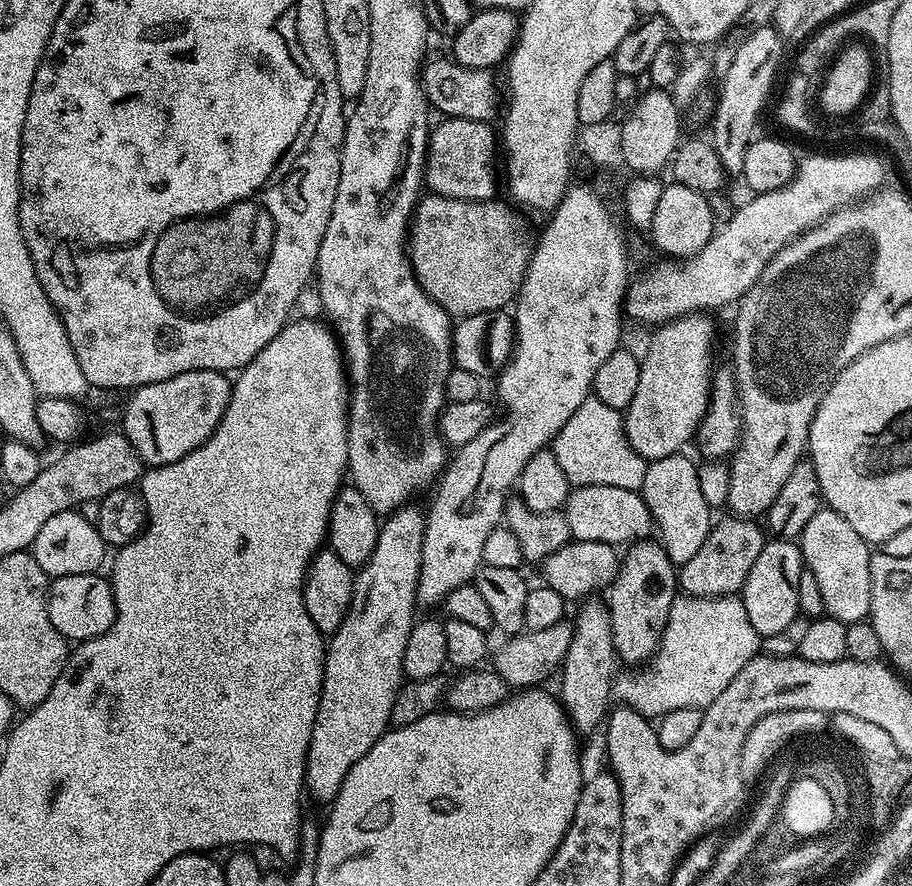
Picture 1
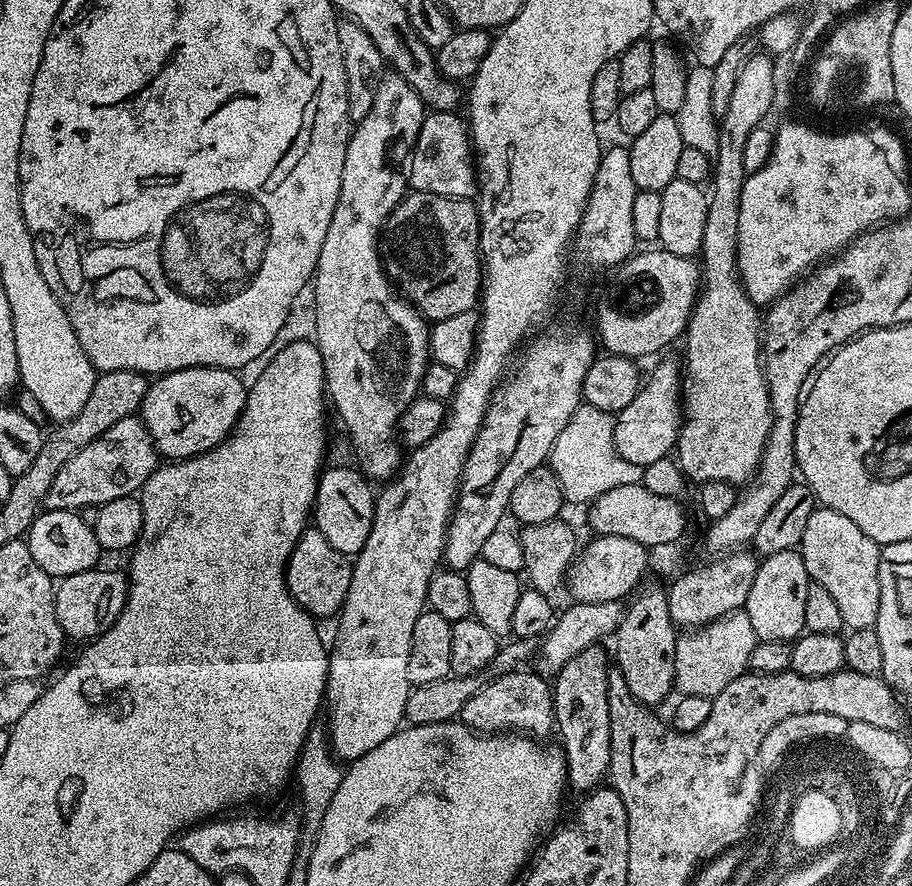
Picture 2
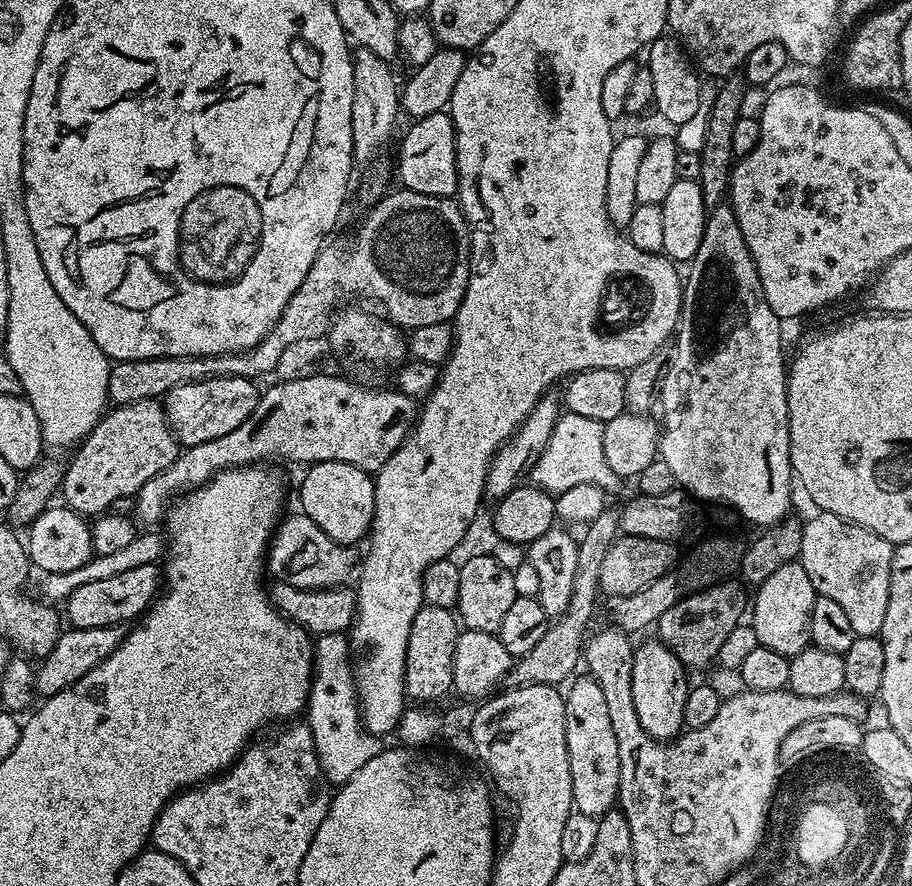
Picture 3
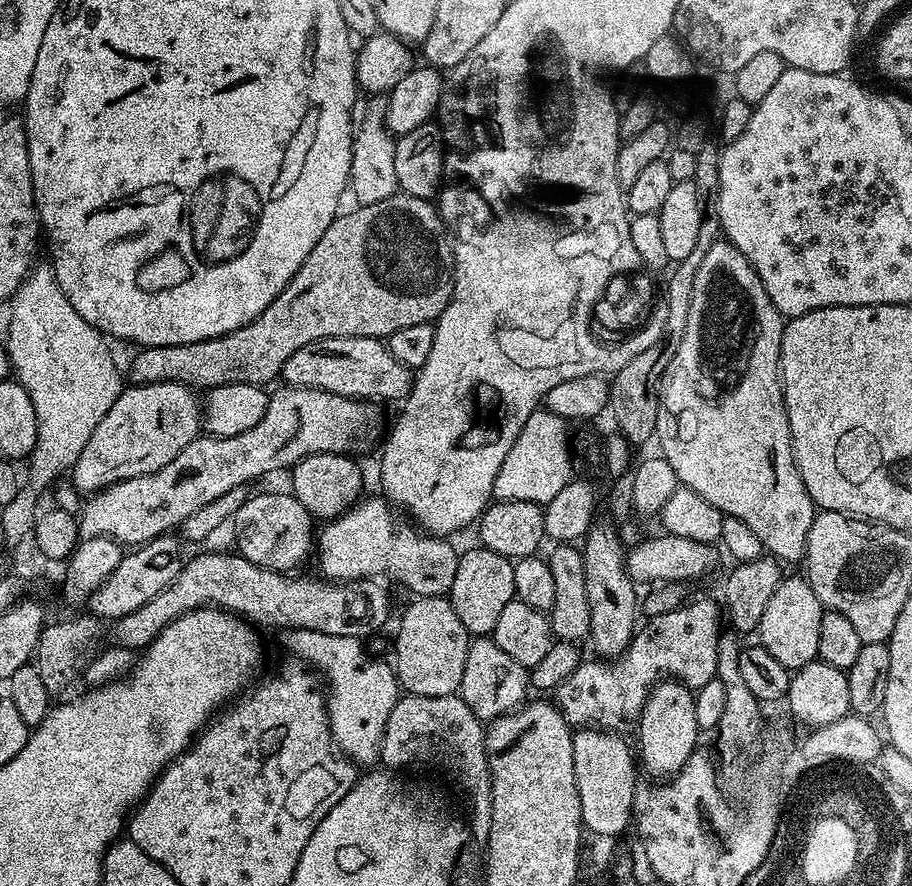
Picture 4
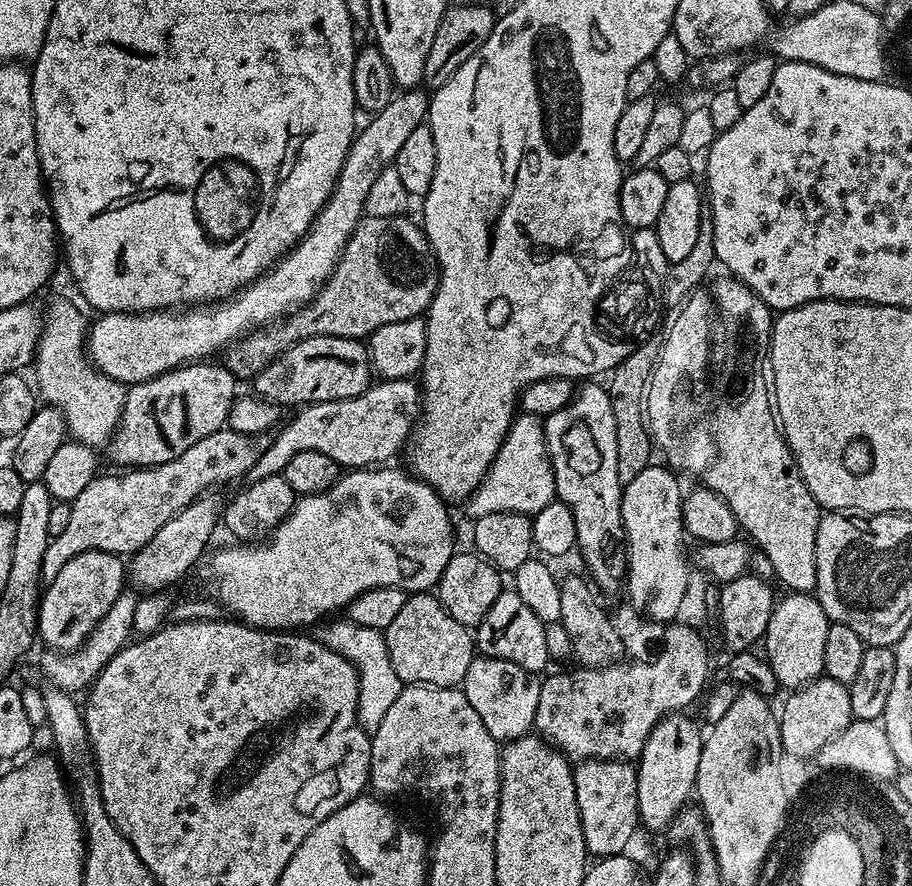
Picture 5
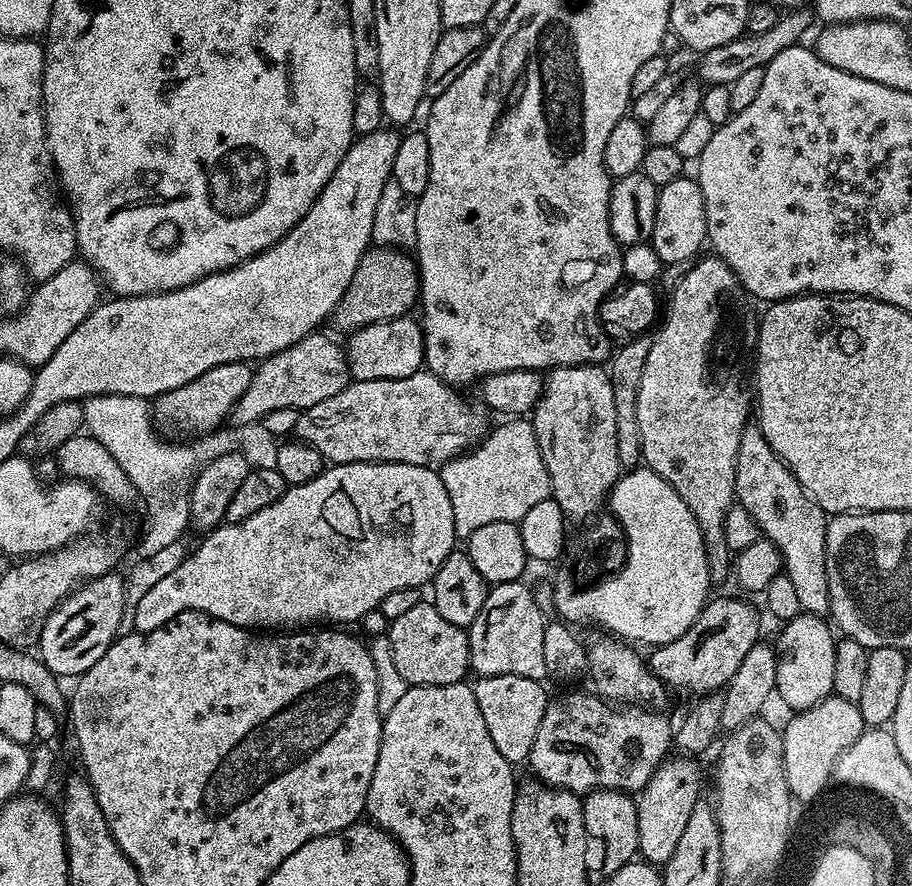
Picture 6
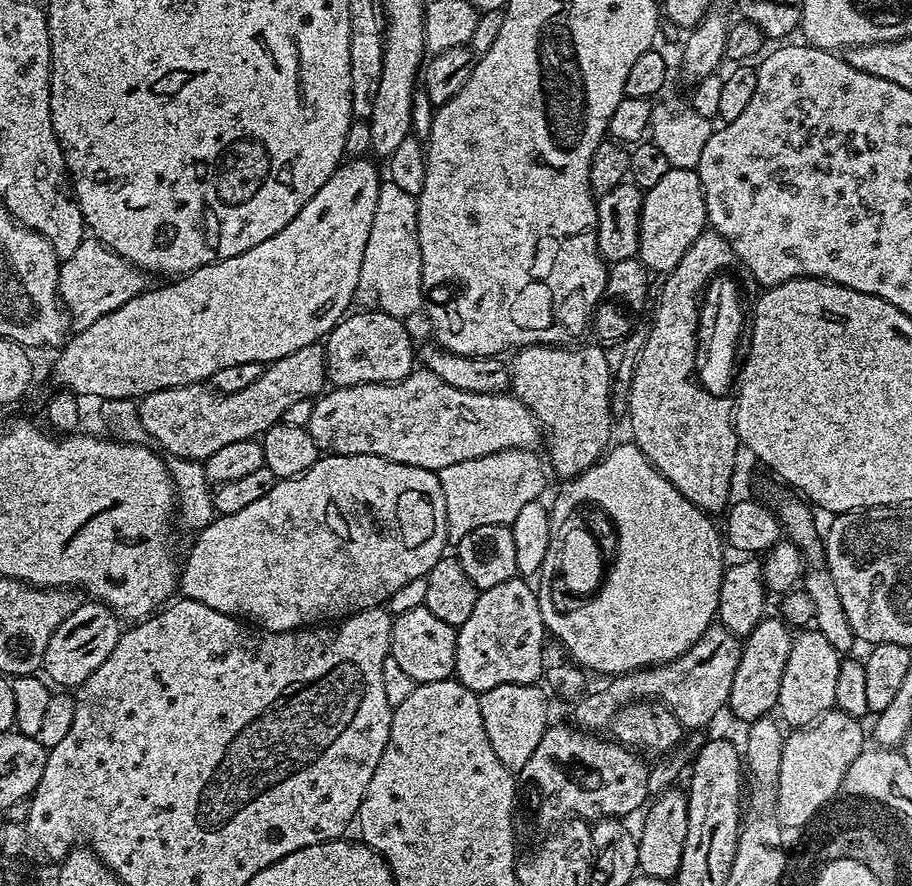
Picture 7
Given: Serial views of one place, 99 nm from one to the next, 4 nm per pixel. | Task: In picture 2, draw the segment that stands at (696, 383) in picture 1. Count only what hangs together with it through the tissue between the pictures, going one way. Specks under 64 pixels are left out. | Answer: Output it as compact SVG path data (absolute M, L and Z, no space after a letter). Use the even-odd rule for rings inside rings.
M664 360L655 366L649 378L647 375L634 401L615 415L615 449L626 462L645 468L673 453L682 423L681 388L681 365L677 361Z

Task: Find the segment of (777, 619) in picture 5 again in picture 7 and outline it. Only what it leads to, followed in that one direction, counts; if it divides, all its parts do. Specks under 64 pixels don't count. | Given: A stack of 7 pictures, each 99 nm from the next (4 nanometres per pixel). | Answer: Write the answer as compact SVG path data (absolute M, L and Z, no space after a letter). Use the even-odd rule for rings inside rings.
M800 630L795 633L790 646L790 658L786 658L786 670L782 674L782 686L778 689L779 719L789 729L807 728L809 724L822 718L822 714L835 709L834 690L838 683L841 659L841 653L836 652L820 632Z

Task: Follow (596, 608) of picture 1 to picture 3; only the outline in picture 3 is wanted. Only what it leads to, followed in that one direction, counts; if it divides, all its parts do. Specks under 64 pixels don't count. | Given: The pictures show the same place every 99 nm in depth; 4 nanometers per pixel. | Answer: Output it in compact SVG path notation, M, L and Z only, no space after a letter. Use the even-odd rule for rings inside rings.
M580 675L567 685L564 692L566 754L570 762L572 802L579 815L581 812L584 816L599 818L613 811L618 804L620 795L618 738L614 738L614 726L610 726L610 713L602 694L602 686L598 686L593 676Z

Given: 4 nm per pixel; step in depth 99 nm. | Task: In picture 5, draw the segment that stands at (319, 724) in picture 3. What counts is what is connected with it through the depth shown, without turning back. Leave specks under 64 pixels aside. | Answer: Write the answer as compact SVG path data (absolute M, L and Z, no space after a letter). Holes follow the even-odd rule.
M340 618L317 623L314 635L318 642L322 642L330 650L342 654L356 667L356 673L360 679L356 716L365 732L371 734L382 723L386 710L390 710L390 706L398 698L402 682L398 678L398 674L394 674L394 666L390 662L390 650L386 650L383 632L374 630L370 626L358 626L347 618L336 619Z

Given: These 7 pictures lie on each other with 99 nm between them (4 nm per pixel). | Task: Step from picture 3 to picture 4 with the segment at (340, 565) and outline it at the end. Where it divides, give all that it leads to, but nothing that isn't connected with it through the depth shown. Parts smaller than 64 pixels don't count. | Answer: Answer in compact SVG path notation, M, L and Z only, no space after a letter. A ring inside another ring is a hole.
M260 492L249 495L246 502L242 502L242 506L238 506L238 510L232 515L230 521L230 529L236 535L235 551L241 556L245 556L250 562L254 562L263 568L269 568L275 572L291 573L299 564L304 564L314 552L314 528L312 532L312 524L314 525L314 517L306 510L306 506L302 506L302 502L298 502L296 497L284 492Z

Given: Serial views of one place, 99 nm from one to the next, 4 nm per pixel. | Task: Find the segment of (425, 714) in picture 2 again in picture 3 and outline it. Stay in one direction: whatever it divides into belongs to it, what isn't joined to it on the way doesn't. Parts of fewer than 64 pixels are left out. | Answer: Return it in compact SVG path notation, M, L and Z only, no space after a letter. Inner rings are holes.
M612 506L605 507L604 512L588 523L583 532L584 537L581 535L578 540L578 574L572 591L572 607L565 615L549 623L546 634L542 634L538 646L534 646L530 654L521 656L515 661L512 671L506 677L509 685L554 684L560 686L577 671L576 667L581 667L586 637L590 632L588 623L596 612L596 596L601 595L602 561L606 558L606 550L610 550L612 543L621 535L619 511L615 507L612 509Z

